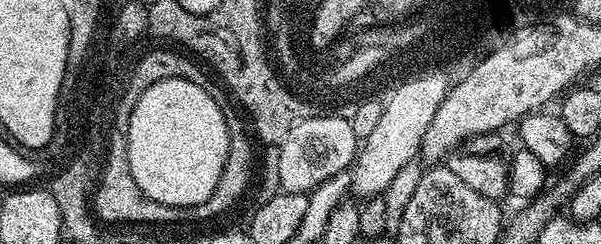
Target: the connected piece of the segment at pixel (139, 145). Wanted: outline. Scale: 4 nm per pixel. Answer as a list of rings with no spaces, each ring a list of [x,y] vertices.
[[[167,79],[166,81],[158,81],[154,85],[143,88],[140,99],[133,109],[133,115],[129,119],[129,165],[130,173],[133,174],[134,181],[137,182],[138,189],[142,194],[148,196],[149,199],[158,201],[162,205],[170,205],[171,207],[197,207],[200,203],[205,203],[208,198],[214,194],[216,187],[220,183],[220,178],[224,172],[224,162],[228,159],[228,130],[226,129],[226,121],[224,115],[220,111],[220,106],[214,101],[214,97],[210,97],[210,93],[206,93],[198,85],[194,85],[190,81],[182,81],[181,79]]]

